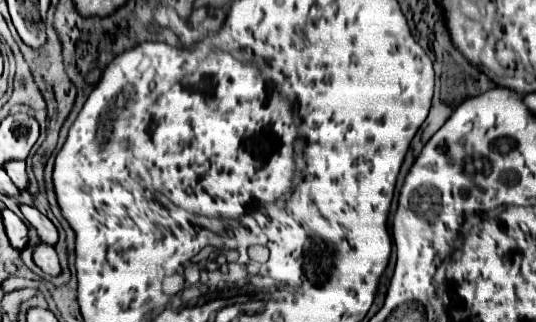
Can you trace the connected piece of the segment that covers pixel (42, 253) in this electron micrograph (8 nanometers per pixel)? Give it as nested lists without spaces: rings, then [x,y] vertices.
[[[39,241],[33,249],[33,261],[39,269],[43,269],[47,275],[59,275],[61,267],[59,267],[59,259],[55,249],[49,243]]]

